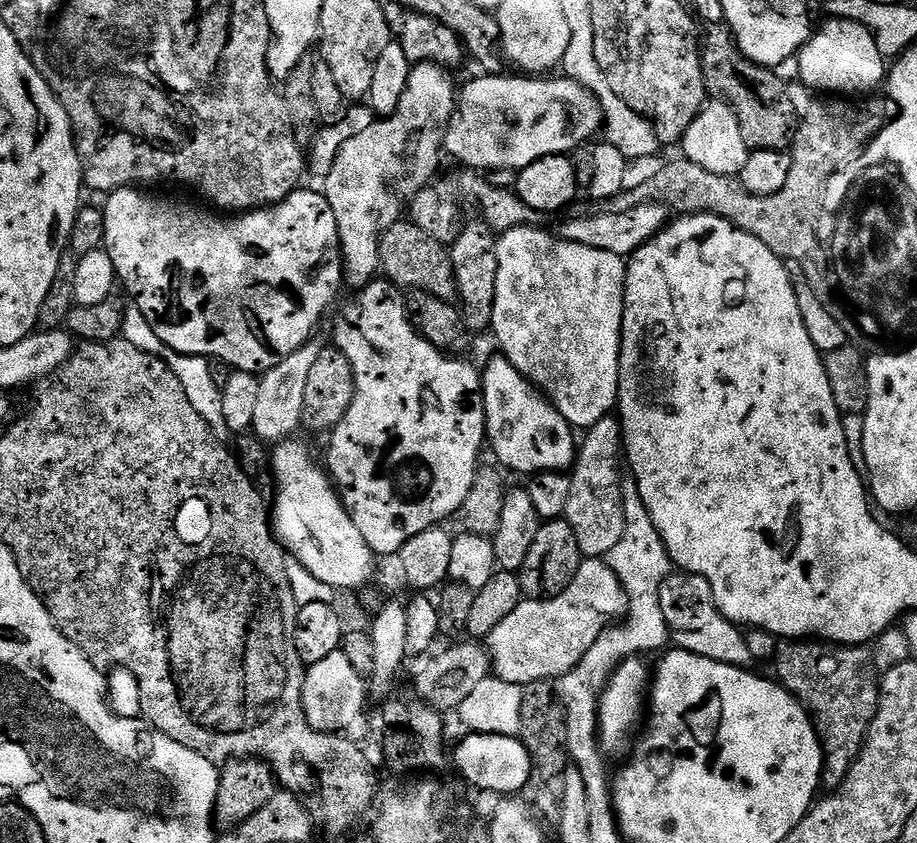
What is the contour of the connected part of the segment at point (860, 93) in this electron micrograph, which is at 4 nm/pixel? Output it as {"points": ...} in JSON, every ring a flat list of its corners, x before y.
{"points":[[825,19,825,24,815,29,808,43,800,49,800,80,816,94,843,94,860,98,872,94,886,80,886,57,878,50,876,37,865,24,856,20]]}

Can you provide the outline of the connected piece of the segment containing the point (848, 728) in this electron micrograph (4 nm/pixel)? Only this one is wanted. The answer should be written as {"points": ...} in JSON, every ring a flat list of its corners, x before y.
{"points":[[780,642,776,646,774,661,775,679,800,701,812,719,820,739,820,749,824,752,824,775,822,784,825,789,839,789,840,783,850,774,850,766,860,757,864,749,864,739,868,728,874,722,880,701,881,673,876,667,875,655,867,647,855,644,830,644,827,642]]}

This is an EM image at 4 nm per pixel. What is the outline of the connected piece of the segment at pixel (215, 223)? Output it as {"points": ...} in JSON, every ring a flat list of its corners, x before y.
{"points":[[133,186,130,188,120,188,117,192,111,193,107,197,108,200,102,204,102,211,104,214,104,248,110,254,110,262,114,262,114,270,116,271,117,281,133,296,134,307,142,310,142,314,146,314,146,322,150,322,150,326,154,330,154,334,158,334,158,338,162,338,162,342,166,342,166,346,170,346,176,352,180,352,183,356,203,356,207,359,221,359,222,362,228,363,229,366,238,372,254,372,263,374,269,372,274,366,278,366,278,362,282,362,290,354,294,354,298,349,304,347,313,339,312,328,316,328,320,324,320,319,324,316,324,311,332,304,332,299,340,292,340,287,345,287,346,277,344,274,344,258,340,254,340,235,338,234,338,218,334,218,334,210,330,210,330,202,326,202,323,191,316,190,316,192,304,192,305,190,297,190,291,192,284,200,279,200,276,204,249,210,243,214,232,214,227,218,228,220,219,220,216,216,211,216,208,212,203,212,200,208,191,208,188,204,179,204,176,200,163,200,160,196,151,196,151,191,141,190,139,187]]}

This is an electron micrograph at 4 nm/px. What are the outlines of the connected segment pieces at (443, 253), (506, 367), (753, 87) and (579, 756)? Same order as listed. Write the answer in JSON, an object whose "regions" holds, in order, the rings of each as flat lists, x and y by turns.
{"regions":[[[401,218,380,238,380,267,383,275,401,290,429,292,443,300,457,299,451,251,411,219]],[[496,354,488,365,483,365,482,379,486,440,490,448,492,444,493,450,496,451,497,458,501,460,499,463,505,469,513,468,516,472,524,472,523,474,562,472,571,469,576,463,578,436,572,425,566,422,566,418,558,414,558,410,549,402,548,397,541,394,536,385,531,384,503,354]],[[724,24,707,25,702,40,702,74,704,90,712,100,720,100,730,110,742,126,742,138,746,138,749,149,761,152,774,150,783,152,791,149,798,127,798,108,784,85,779,71,763,68,750,58,742,55,736,47,732,31]],[[628,478,622,486,624,495,624,513,626,526,622,534,622,542,610,550,606,563,622,582,628,595,628,614,623,621,602,634,598,634,598,642,586,650,582,662,574,666,565,676,555,681,555,695,558,703,565,710,568,755,571,763,582,774,586,782,586,790,593,801,607,797,610,792,610,772,604,769,605,755,598,743,598,717,600,714,600,695,608,685,616,667,623,660,640,658,643,652,656,652,667,649,670,644,670,633,666,626,666,618,662,614,660,591,662,582,673,571,674,565,668,556,666,546,646,510,646,502,642,502,642,494,638,494,635,480]]]}

